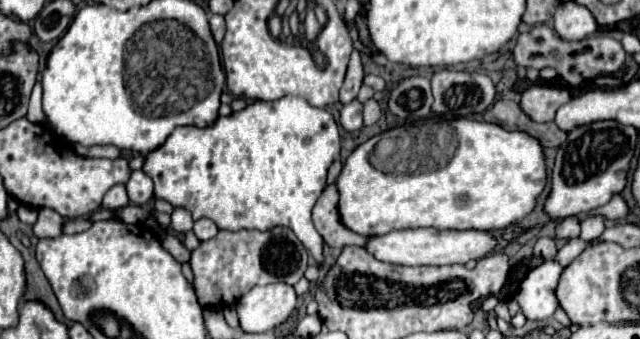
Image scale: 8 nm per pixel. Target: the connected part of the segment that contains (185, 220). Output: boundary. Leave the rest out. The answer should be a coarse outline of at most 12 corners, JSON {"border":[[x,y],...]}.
{"border":[[187,210],[171,214],[171,228],[175,232],[189,232],[193,218]]}

